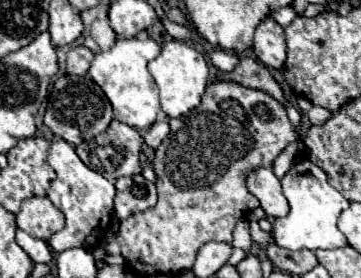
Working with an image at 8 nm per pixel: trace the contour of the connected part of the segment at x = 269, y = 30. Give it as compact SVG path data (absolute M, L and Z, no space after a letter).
M266 17L254 35L254 53L256 57L274 69L282 69L286 63L286 35L282 25L272 17Z

